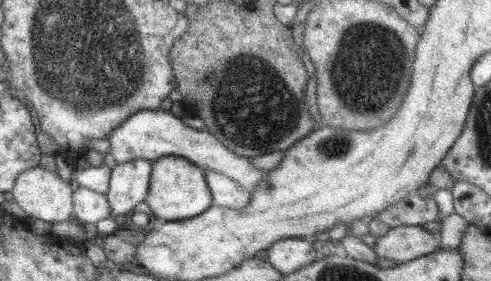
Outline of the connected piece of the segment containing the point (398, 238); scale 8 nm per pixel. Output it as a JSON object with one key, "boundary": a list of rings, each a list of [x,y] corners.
{"boundary":[[[399,226],[388,229],[371,247],[376,257],[401,264],[439,249],[437,234],[428,233],[420,226]]]}

